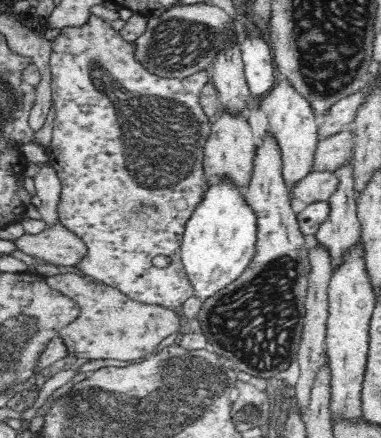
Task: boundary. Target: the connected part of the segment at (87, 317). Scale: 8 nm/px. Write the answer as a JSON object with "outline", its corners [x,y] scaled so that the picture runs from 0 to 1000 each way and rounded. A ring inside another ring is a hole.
{"outline":[[[207,619],[176,621],[142,630],[115,632],[131,658],[181,676],[207,703],[207,721],[178,744],[163,749],[155,767],[176,790],[178,804],[197,808],[202,817],[236,822],[320,822],[349,824],[367,815],[383,815],[404,795],[441,767],[462,763],[472,751],[472,726],[462,712],[420,694],[383,694],[362,689],[325,671],[318,662],[231,635]]]}

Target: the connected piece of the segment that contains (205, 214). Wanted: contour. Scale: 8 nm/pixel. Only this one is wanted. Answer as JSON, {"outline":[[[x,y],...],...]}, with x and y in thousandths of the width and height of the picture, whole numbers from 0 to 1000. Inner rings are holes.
{"outline":[[[604,420],[551,429],[504,502],[488,511],[475,596],[499,642],[501,674],[530,689],[591,662],[638,621],[669,580],[669,491]]]}

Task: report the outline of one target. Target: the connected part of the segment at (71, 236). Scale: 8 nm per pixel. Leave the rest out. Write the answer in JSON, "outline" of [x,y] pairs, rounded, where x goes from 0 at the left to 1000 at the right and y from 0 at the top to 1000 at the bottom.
{"outline":[[[147,502],[102,534],[60,534],[34,548],[55,575],[144,607],[199,607],[236,584],[226,543]]]}

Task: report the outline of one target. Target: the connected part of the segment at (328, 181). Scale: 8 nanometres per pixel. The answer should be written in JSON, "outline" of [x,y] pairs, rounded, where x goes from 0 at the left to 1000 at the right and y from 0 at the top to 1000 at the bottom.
{"outline":[[[827,388],[782,420],[772,452],[808,466],[861,459],[887,438],[887,425],[892,425],[892,400],[882,388]]]}

